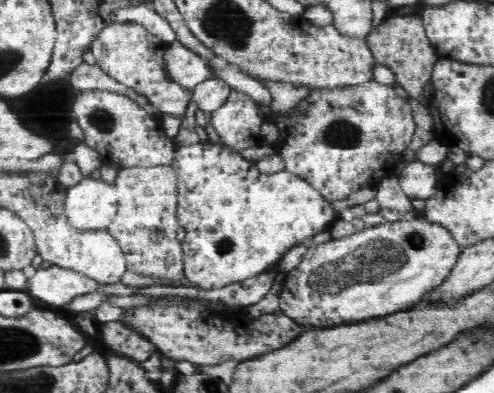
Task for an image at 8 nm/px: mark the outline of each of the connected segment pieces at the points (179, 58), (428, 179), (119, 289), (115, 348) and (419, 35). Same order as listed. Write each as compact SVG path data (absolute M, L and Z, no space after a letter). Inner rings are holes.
M172 42L164 54L163 70L167 77L190 91L213 76L208 61L185 48L180 42Z
M418 160L409 162L396 178L409 197L424 200L434 196L439 180L438 174L434 172L434 165Z
M48 265L45 269L38 268L28 278L26 291L48 304L67 307L73 298L88 293L105 293L110 296L134 296L138 287L126 286L122 283L103 284L93 278L75 273L73 270Z
M121 322L100 323L98 327L104 346L115 354L140 362L152 358L156 352L159 352L145 337Z
M390 14L378 27L372 29L366 36L370 51L378 64L387 66L394 73L396 80L407 94L426 106L429 99L424 97L424 84L431 80L434 65L439 60L434 51L433 43L426 37L424 25L418 14Z

